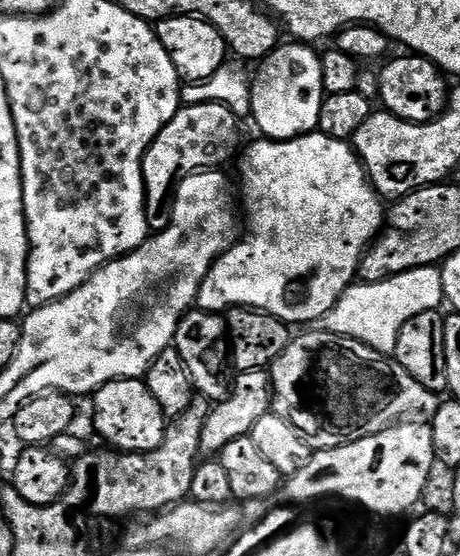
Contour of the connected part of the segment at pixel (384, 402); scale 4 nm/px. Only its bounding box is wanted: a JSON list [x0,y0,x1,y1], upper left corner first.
[269,328,440,451]

